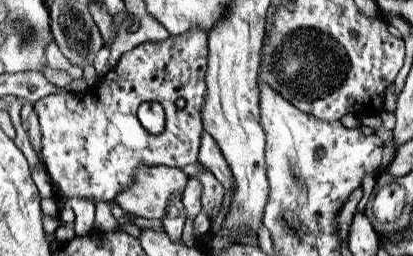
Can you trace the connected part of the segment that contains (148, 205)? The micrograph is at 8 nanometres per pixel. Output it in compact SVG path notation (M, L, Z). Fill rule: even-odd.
M148 166L138 170L134 186L124 190L118 198L114 198L114 202L122 212L144 220L162 220L174 198L182 196L188 182L190 176L186 176L180 168Z

